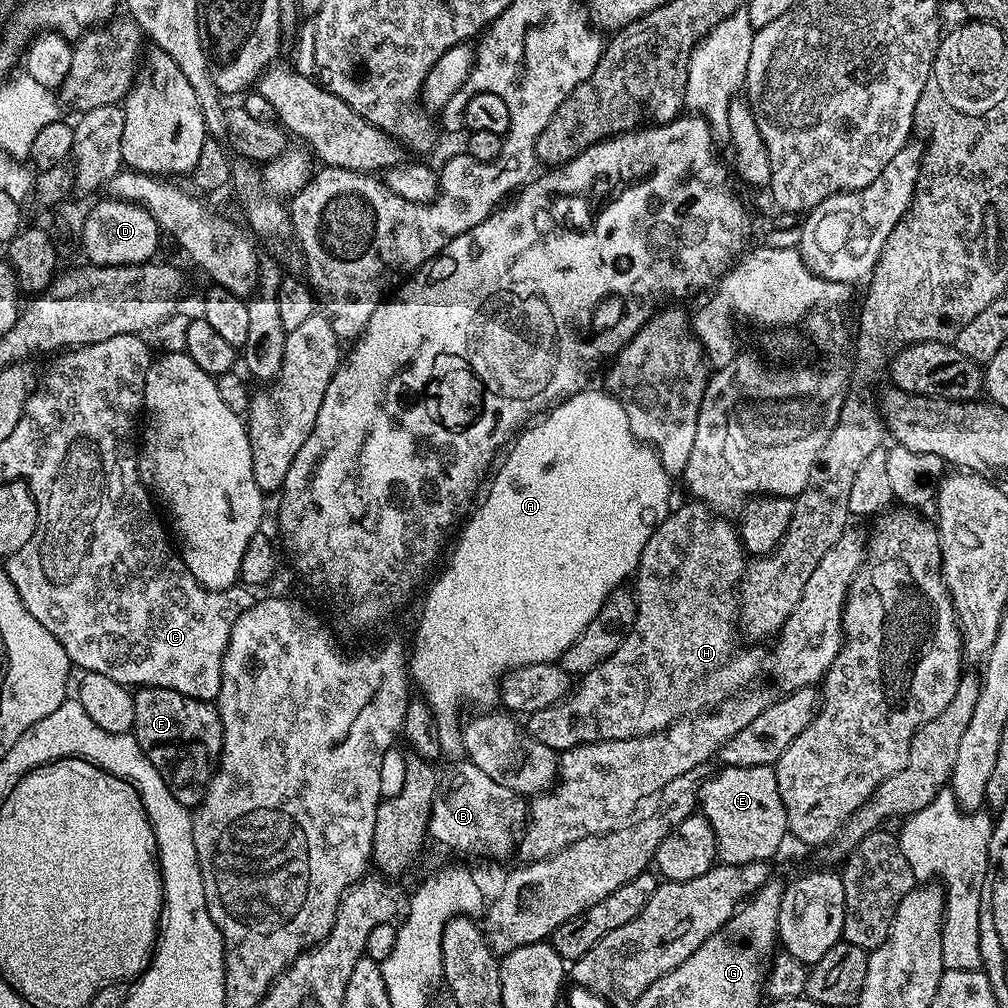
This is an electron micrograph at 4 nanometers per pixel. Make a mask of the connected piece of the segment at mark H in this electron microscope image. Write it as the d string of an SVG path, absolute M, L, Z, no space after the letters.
M699 502L687 503L682 505L677 512L676 509L669 511L668 517L656 527L654 534L650 534L650 542L646 542L646 550L642 550L640 564L634 573L634 581L636 580L636 588L634 587L636 617L634 618L634 626L630 630L630 634L626 634L622 646L618 646L618 650L614 650L614 654L610 654L610 658L606 658L606 662L602 662L594 670L590 670L579 677L568 695L563 696L558 702L554 702L552 706L546 706L527 717L526 727L528 733L538 742L542 742L542 746L551 748L553 752L559 754L567 752L569 748L576 748L580 744L593 744L599 740L625 740L626 738L638 738L639 736L650 736L655 732L662 732L665 728L676 723L677 720L683 720L693 714L703 713L705 710L715 709L729 696L743 693L745 691L744 687L759 674L760 667L763 664L765 667L766 656L765 653L763 656L756 649L759 647L736 648L736 632L738 636L738 589L746 567L746 553L744 545L740 542L740 533L733 525L732 528L728 525L729 521L727 519L714 514L712 509L707 508L706 505Z

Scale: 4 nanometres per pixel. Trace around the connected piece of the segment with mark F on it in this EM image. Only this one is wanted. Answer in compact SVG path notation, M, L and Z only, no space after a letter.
M137 687L134 692L134 735L144 756L158 770L170 794L189 810L204 801L204 792L220 763L222 722L215 703L190 698L169 688Z

